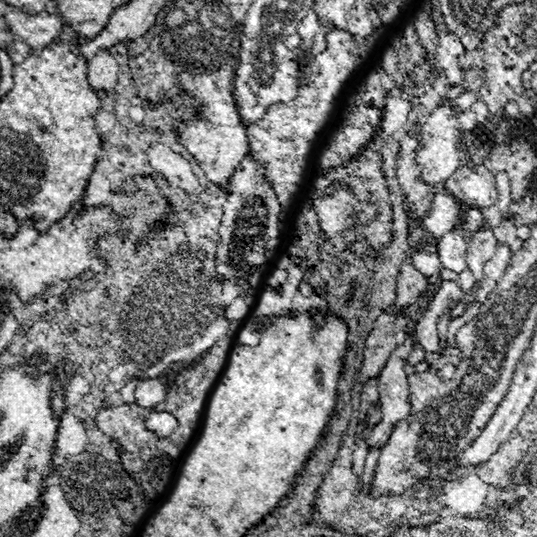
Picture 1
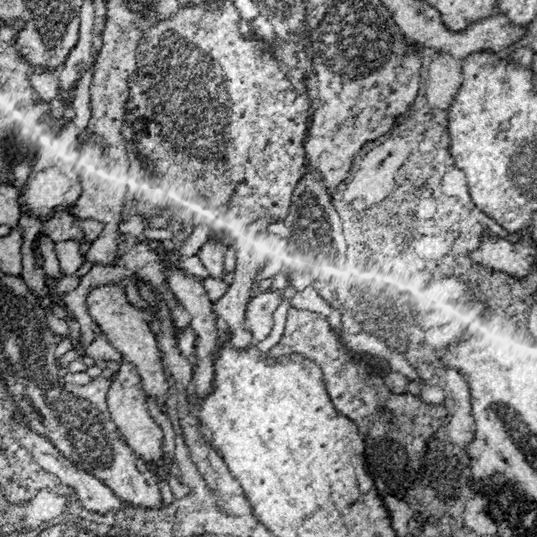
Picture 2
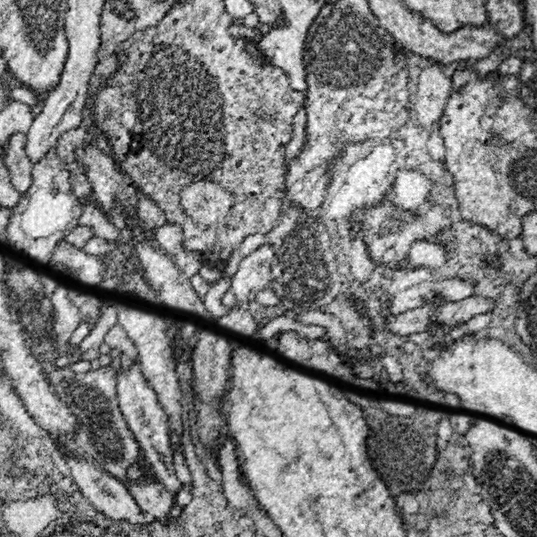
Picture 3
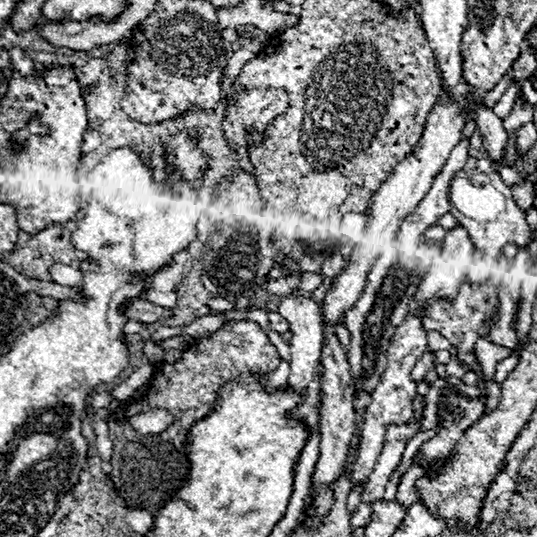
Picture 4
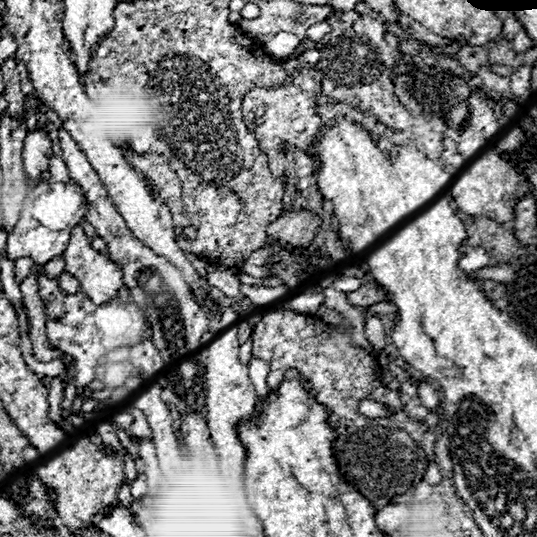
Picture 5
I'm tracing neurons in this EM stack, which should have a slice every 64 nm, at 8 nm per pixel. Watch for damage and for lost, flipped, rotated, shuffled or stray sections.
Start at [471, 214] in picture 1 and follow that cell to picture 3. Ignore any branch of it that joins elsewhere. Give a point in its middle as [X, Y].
[88, 271]

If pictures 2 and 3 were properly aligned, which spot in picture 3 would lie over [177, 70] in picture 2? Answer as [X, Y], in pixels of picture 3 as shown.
[167, 78]

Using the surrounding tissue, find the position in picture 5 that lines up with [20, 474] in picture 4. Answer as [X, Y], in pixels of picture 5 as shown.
[518, 470]

